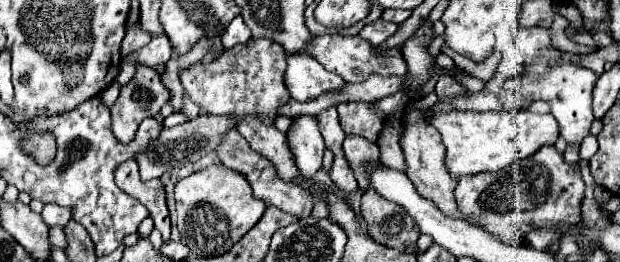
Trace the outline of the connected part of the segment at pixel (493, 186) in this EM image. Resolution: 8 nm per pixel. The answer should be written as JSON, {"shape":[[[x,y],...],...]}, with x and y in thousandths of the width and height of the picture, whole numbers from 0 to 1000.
{"shape":[[[894,557],[871,565],[861,595],[829,618],[806,656],[777,656],[742,672],[732,756],[748,840],[784,870],[813,931],[839,939],[865,847],[881,840],[932,840],[942,695],[935,656],[910,618]]]}

